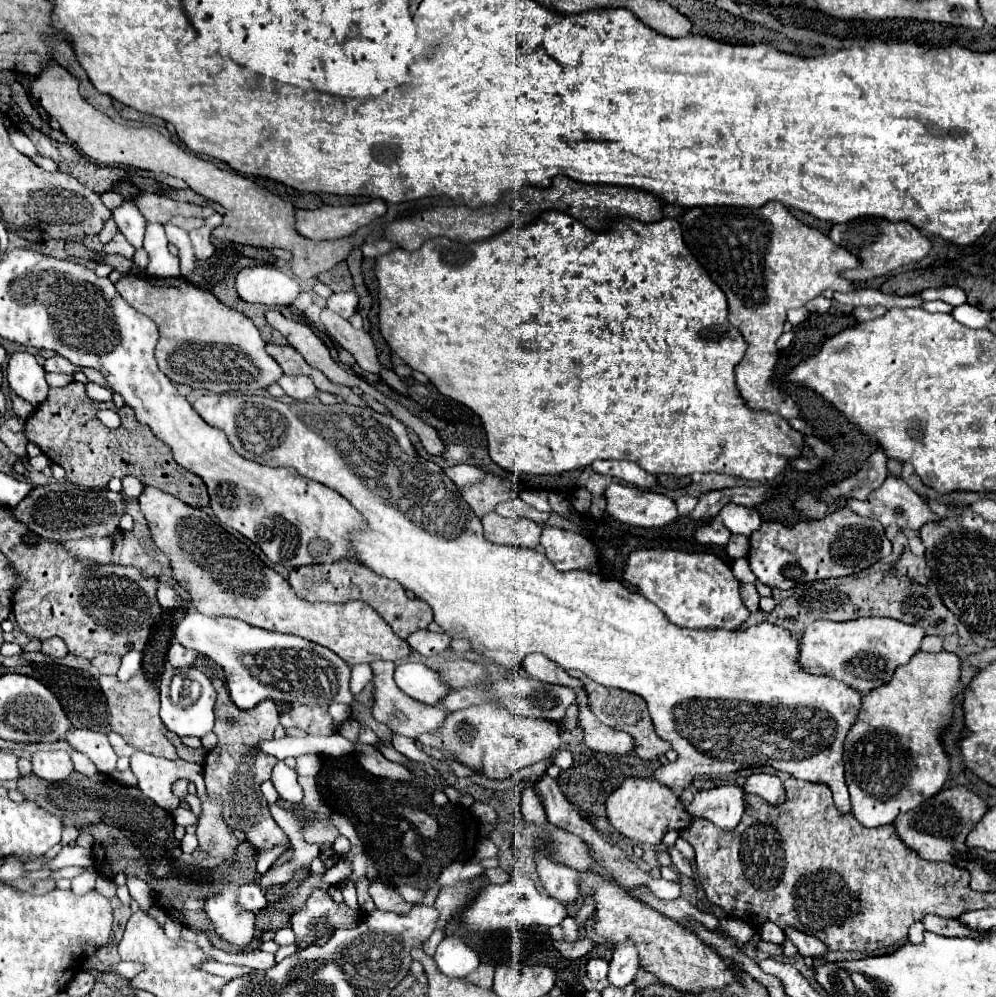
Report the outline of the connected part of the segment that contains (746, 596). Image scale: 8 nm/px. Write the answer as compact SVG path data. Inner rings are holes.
M742 584L740 596L742 596L742 600L744 600L744 604L746 604L746 608L748 608L750 612L756 612L756 610L758 610L758 600L760 600L760 596L758 596L754 584Z

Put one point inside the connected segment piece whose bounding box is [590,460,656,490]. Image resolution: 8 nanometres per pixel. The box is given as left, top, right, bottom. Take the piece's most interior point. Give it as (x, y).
(628, 471)

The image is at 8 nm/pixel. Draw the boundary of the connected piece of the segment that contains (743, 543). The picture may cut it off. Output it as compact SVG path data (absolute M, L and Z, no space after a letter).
M734 534L734 536L730 538L726 550L728 550L728 556L730 556L730 558L742 558L742 556L748 554L748 546L750 546L750 540L748 540L746 536Z

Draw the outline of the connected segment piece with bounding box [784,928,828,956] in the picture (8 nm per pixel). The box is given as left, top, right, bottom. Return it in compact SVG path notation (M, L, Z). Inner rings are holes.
M784 928L784 936L794 942L800 954L804 956L824 956L828 952L826 944L820 944L814 936L808 936L804 932L796 932L796 928Z

